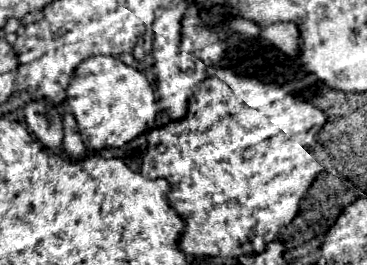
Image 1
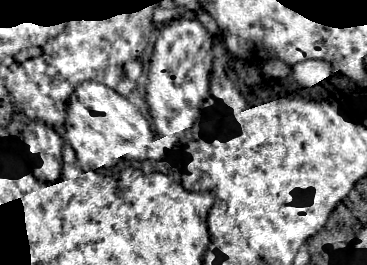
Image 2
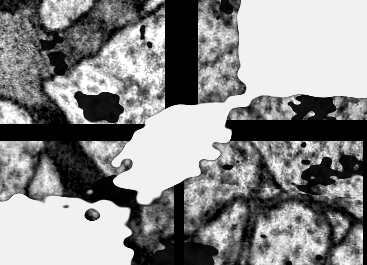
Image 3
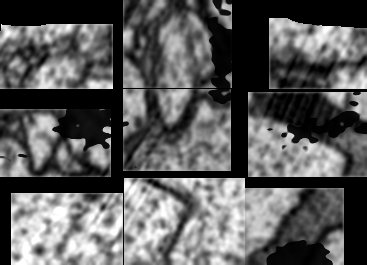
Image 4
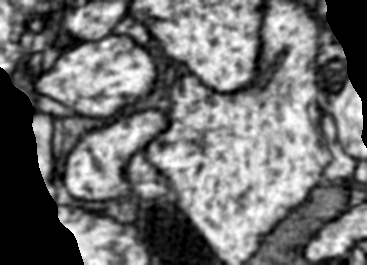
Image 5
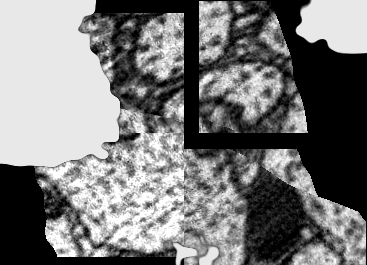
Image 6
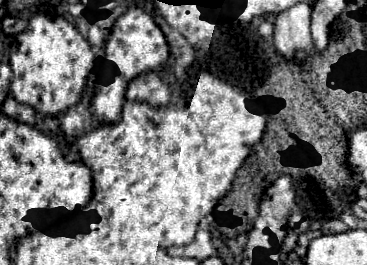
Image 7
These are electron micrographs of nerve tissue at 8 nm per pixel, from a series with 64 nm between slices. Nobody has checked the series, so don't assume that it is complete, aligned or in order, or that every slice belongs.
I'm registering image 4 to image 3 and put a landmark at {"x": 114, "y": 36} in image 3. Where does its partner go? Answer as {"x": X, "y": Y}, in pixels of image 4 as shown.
{"x": 275, "y": 237}

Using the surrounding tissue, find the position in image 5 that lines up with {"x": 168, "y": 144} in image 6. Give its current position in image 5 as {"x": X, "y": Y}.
{"x": 208, "y": 116}

